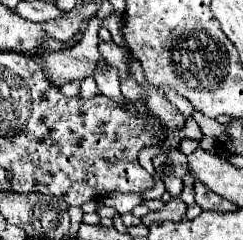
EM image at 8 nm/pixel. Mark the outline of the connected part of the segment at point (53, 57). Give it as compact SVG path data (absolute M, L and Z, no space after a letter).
M95 17L87 23L87 33L83 39L65 49L65 51L55 51L55 49L37 49L37 57L43 61L43 73L47 75L49 83L55 87L63 87L69 81L83 79L87 75L93 75L95 63L103 59L97 51L99 37L97 31L101 27L101 19Z

